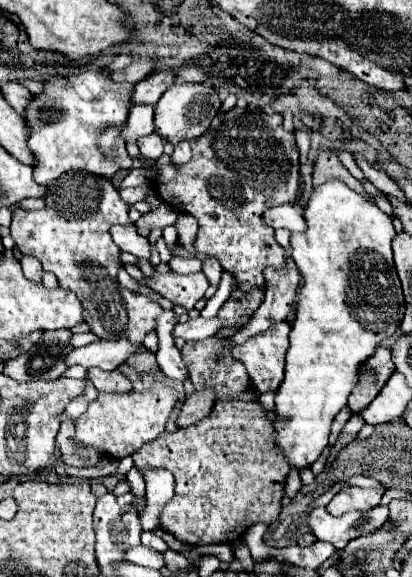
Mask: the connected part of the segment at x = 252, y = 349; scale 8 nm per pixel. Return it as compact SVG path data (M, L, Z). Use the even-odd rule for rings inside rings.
M277 322L265 332L251 336L245 344L231 348L235 360L245 364L251 384L259 392L277 390L283 382L289 330L291 326L287 322Z

